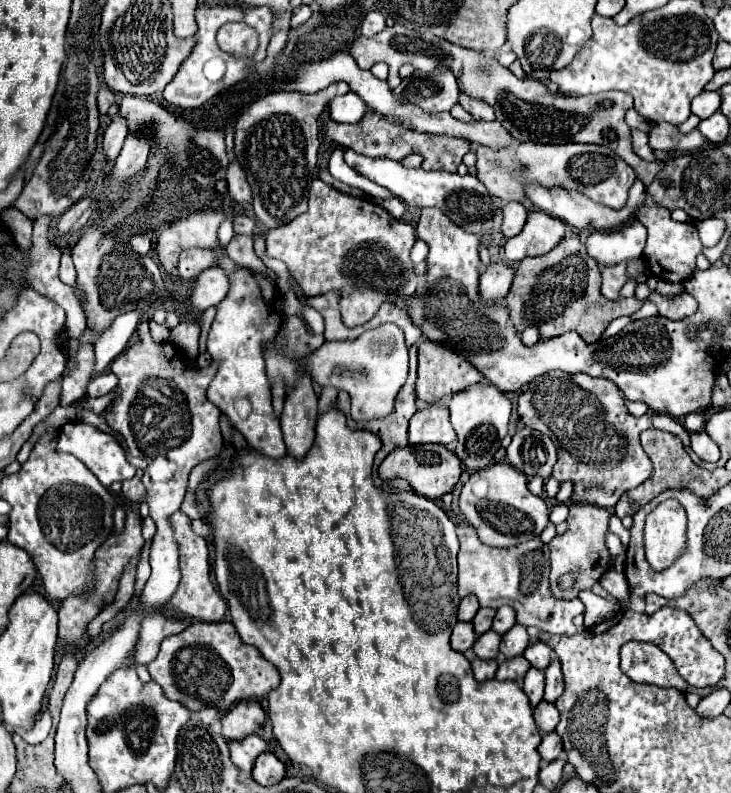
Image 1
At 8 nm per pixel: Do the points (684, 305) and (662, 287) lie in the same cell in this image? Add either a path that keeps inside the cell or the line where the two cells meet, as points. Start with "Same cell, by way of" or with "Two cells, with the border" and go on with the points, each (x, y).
Two cells, with the border (656, 291), (659, 294), (664, 294), (668, 297), (675, 297), (676, 295), (679, 295), (681, 294), (681, 292), (684, 291)

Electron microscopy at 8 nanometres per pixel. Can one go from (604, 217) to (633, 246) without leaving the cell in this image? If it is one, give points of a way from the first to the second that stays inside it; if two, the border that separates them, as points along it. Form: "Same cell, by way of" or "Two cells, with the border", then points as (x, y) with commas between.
Two cells, with the border (587, 232), (595, 230), (609, 231), (612, 229), (617, 229), (626, 225), (626, 223), (630, 223), (632, 219), (634, 219)

